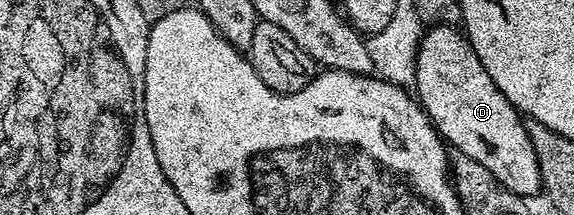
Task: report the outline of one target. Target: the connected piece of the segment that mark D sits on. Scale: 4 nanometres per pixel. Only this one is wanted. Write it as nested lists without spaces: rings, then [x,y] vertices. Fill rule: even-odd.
[[[437,24],[427,29],[428,33],[420,36],[420,49],[416,55],[416,86],[415,95],[420,101],[424,113],[432,119],[432,125],[441,137],[455,151],[466,154],[471,160],[476,160],[506,190],[525,198],[532,198],[535,192],[541,191],[540,167],[538,154],[534,152],[534,142],[530,142],[530,134],[526,130],[521,113],[517,112],[513,104],[494,86],[494,78],[486,74],[486,66],[474,54],[472,43],[459,27],[451,24]]]

